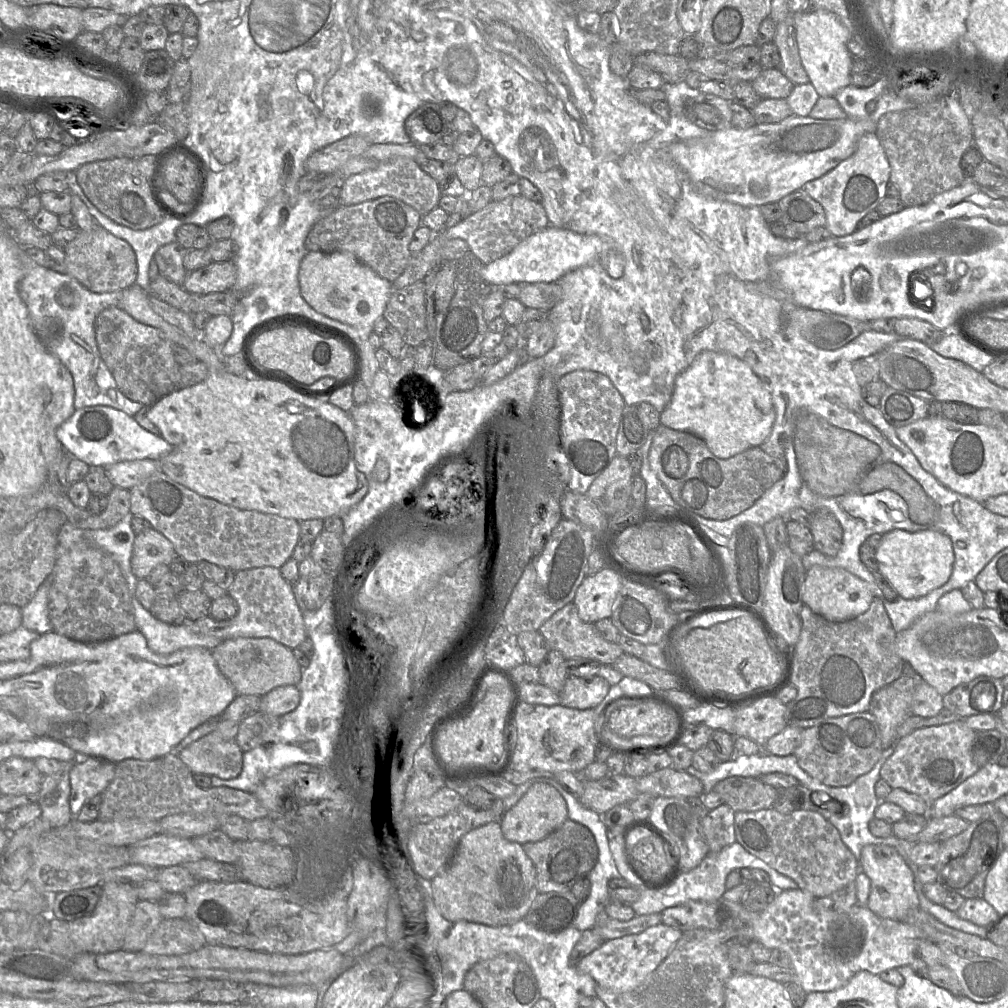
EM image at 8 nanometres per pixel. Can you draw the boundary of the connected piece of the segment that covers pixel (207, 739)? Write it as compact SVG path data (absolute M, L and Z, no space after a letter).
M216 731L176 751L194 774L231 779L242 769L243 750L235 740L225 740Z

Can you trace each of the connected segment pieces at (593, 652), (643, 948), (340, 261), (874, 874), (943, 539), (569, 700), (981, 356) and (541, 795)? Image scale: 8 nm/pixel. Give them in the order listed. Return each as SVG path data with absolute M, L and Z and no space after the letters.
M571 602L557 610L538 631L546 639L549 650L558 651L566 660L584 658L603 664L613 664L624 652L617 643L603 639L594 624L582 621L576 606Z
M665 924L651 926L632 935L604 941L576 966L580 972L590 975L597 985L612 992L626 992L639 986L668 956L683 932Z
M308 251L300 263L298 278L301 294L312 308L353 327L374 327L393 293L392 282L344 252Z
M883 844L865 845L860 853L860 871L863 871L870 880L866 907L877 916L905 921L913 910L919 908L913 873L895 847Z
M894 529L884 534L876 549L879 571L889 580L898 596L917 599L944 585L950 578L954 552L949 536L939 531L908 532Z
M568 676L560 694L560 703L571 708L597 707L614 687L601 676Z
M959 328L945 332L939 342L927 346L938 355L961 361L978 372L982 372L993 360L991 356L968 343L960 335Z
M536 782L512 808L503 814L500 826L507 840L525 844L543 839L567 818L567 804L559 791L549 783Z

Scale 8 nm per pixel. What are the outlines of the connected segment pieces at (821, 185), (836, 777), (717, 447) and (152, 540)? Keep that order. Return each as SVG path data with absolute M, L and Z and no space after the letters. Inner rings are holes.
M866 133L858 141L855 152L825 175L807 182L802 188L820 203L826 214L826 228L832 236L852 234L860 220L887 196L891 167L876 133Z
M869 711L826 718L805 728L802 742L794 750L799 766L820 782L833 787L848 786L869 772L883 752L881 734L874 715Z
M703 351L679 374L671 399L660 413L660 425L689 432L702 439L719 458L729 458L751 447L759 447L770 435L775 421L775 408L770 391L741 359L724 352Z
M151 526L136 534L131 557L131 569L138 579L145 579L160 565L169 565L178 555L173 544Z

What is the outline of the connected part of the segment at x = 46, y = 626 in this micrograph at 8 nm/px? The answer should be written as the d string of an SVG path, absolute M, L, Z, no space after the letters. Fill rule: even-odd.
M46 579L33 598L23 607L21 626L38 632L40 635L53 630L48 614L48 594L50 579Z

